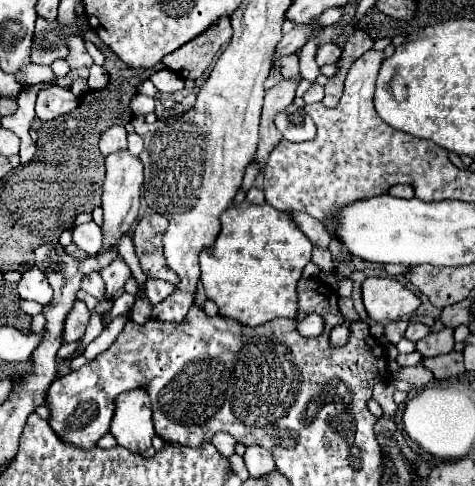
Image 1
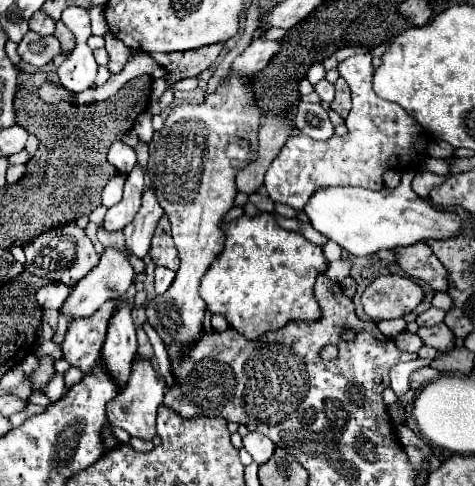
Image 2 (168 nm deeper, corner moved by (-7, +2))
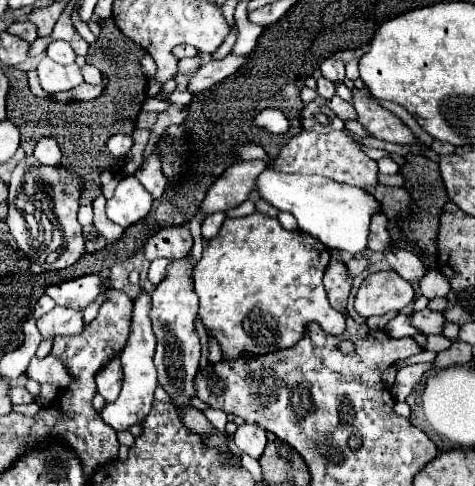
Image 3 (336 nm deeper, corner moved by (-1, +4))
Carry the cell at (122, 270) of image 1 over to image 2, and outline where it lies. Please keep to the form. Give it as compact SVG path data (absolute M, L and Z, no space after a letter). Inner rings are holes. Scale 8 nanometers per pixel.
M146 189L144 195L142 195L142 207L138 211L138 215L134 217L134 221L124 229L124 237L126 237L126 245L128 249L144 259L148 249L150 249L150 239L152 239L152 233L156 229L156 223L158 219L162 217L164 209L160 207L158 199L156 199L156 193L154 189Z

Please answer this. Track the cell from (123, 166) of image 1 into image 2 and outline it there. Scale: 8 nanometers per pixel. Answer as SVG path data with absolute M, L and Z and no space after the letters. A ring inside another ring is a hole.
M106 247L106 251L102 253L100 257L100 263L84 277L76 283L74 291L70 293L70 297L64 301L64 305L60 307L60 313L64 317L72 317L72 319L86 319L86 317L92 317L100 305L104 301L108 301L110 297L116 297L124 291L128 291L128 287L132 285L132 279L134 279L134 269L132 265L126 261L126 255L124 251L118 251L118 249L112 249L112 247Z

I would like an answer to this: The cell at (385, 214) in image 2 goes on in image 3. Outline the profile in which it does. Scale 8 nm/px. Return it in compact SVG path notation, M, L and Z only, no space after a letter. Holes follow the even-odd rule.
M266 169L256 181L256 189L262 199L280 211L288 211L296 217L302 231L314 235L328 249L342 249L358 255L366 249L370 233L370 221L376 213L382 213L382 203L368 191L338 181L330 181L320 175L286 175Z

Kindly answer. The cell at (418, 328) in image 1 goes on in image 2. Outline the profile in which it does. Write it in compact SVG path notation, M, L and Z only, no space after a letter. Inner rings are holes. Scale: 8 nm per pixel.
M430 307L428 311L420 313L416 321L418 321L418 325L438 325L438 323L442 323L442 321L444 321L444 315L446 315L446 311L444 311L444 309Z

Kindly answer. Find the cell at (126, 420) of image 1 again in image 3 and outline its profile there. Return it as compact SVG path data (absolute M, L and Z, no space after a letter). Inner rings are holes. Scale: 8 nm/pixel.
M142 291L138 295L138 299L134 301L134 313L132 313L132 331L128 337L128 343L120 355L122 361L122 369L124 369L124 385L120 391L120 397L114 403L106 403L102 407L102 419L114 427L116 431L122 429L130 429L132 425L140 425L146 415L152 409L152 401L154 401L154 391L158 387L158 377L156 377L156 367L152 363L154 359L154 347L156 347L156 339L152 333L152 325L148 319L148 311L150 311L150 295L146 291Z

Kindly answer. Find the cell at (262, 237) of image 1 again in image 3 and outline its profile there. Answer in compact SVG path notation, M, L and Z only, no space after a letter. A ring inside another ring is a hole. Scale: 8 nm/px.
M252 213L252 215L246 215L246 217L240 217L240 219L226 219L224 225L220 227L218 235L212 237L210 241L206 241L206 247L204 247L204 255L202 259L198 261L198 267L194 269L194 293L198 295L200 299L200 311L198 311L198 317L204 321L206 325L206 331L210 335L214 335L218 341L220 341L220 347L222 347L222 353L224 353L224 359L236 359L240 353L250 353L250 355L264 355L268 351L276 351L276 349L286 349L286 347L292 347L296 345L296 341L302 337L304 333L304 327L308 321L316 321L328 335L342 335L344 331L344 315L334 311L328 303L328 297L326 297L326 291L324 291L324 285L322 285L322 275L328 267L328 261L330 261L330 249L324 247L318 239L314 239L312 235L306 235L304 231L286 231L280 227L278 219L272 219L268 215L262 215L262 213Z

